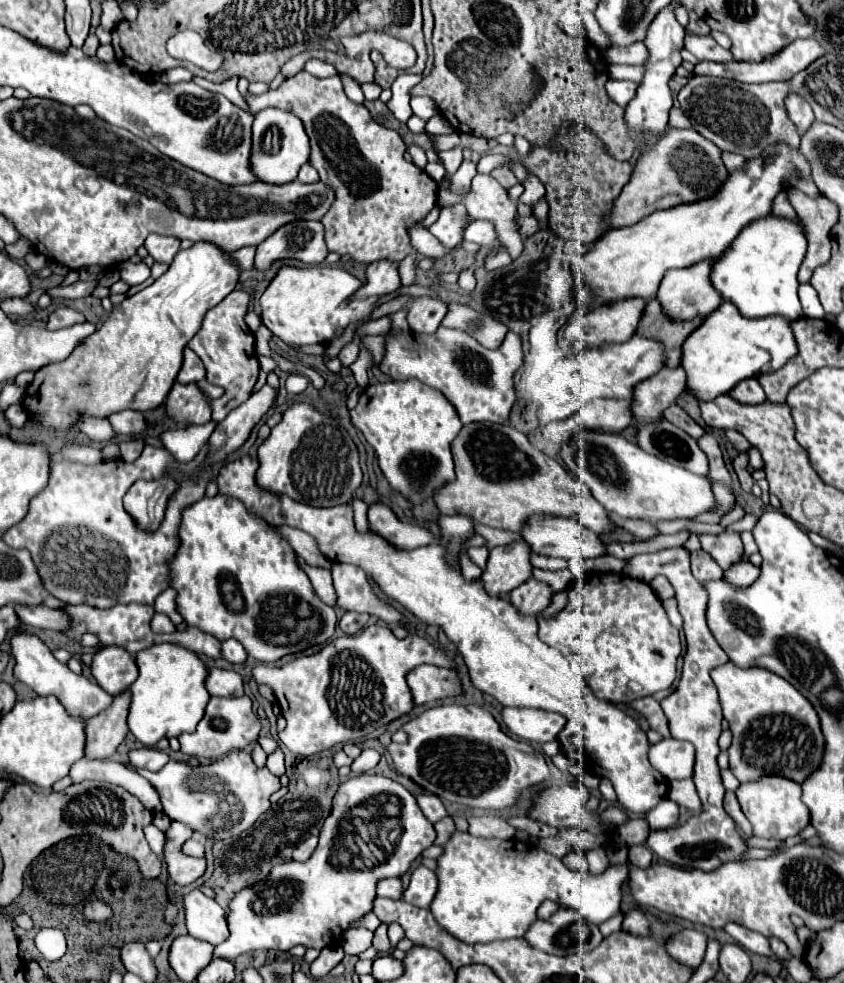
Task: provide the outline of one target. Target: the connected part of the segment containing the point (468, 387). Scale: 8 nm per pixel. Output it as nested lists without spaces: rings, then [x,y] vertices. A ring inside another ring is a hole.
[[[439,326],[435,334],[417,334],[413,330],[389,330],[385,356],[379,370],[393,380],[417,378],[423,384],[443,392],[457,408],[463,424],[495,422],[503,424],[515,402],[513,374],[523,364],[521,336],[507,332],[503,344],[495,350],[485,348],[465,330]]]

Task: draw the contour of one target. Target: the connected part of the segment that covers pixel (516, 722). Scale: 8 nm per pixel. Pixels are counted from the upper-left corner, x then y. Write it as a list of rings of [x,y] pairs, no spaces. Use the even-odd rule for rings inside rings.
[[[503,708],[503,722],[511,734],[539,744],[555,740],[567,724],[563,716],[535,708]]]

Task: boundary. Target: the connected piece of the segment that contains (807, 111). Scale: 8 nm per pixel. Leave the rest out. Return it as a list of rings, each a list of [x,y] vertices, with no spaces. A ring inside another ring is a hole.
[[[795,94],[787,96],[785,108],[787,108],[789,120],[795,124],[795,128],[799,130],[799,134],[803,134],[811,126],[811,122],[815,120],[811,106],[801,96],[795,96]]]

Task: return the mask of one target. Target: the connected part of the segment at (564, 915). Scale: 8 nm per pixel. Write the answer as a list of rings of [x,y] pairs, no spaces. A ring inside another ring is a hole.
[[[559,908],[549,920],[537,918],[523,938],[529,942],[529,946],[555,956],[589,952],[591,948],[601,944],[603,936],[599,928],[587,918],[583,918],[581,936],[581,918],[583,916],[579,916],[571,908]]]

